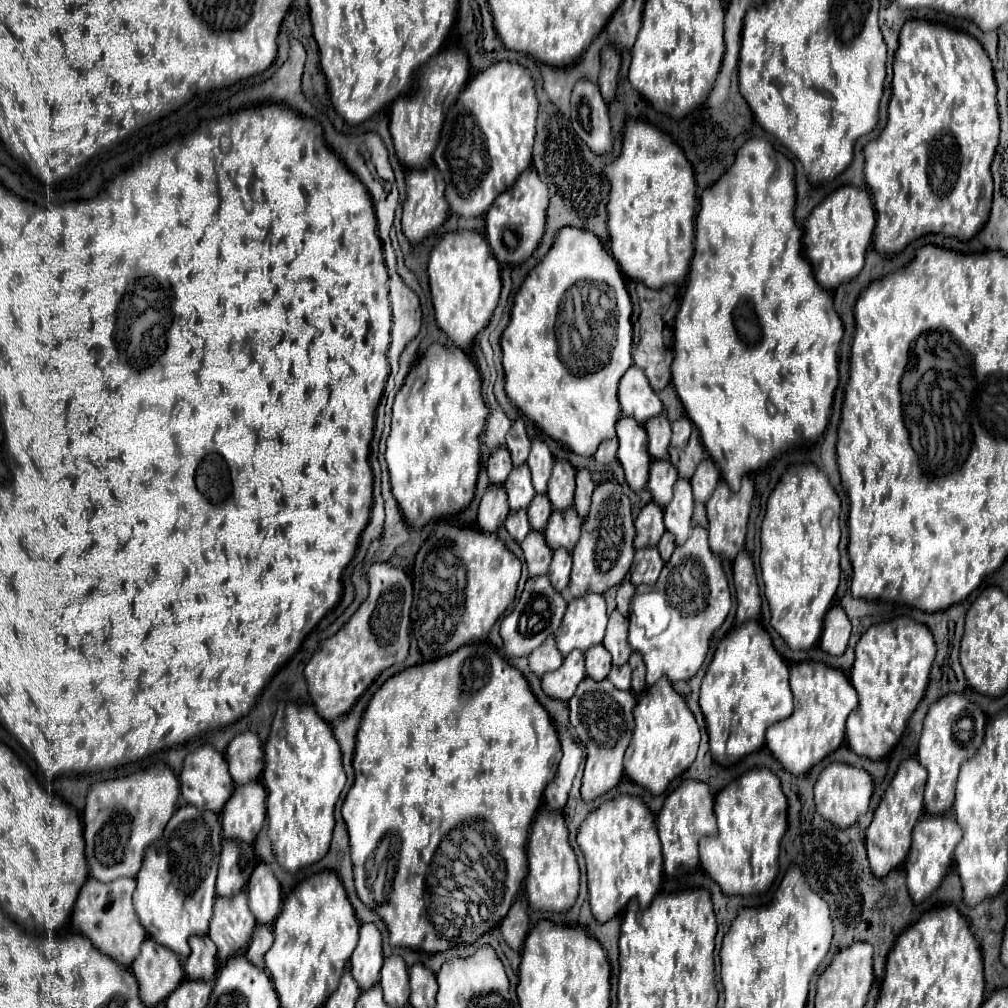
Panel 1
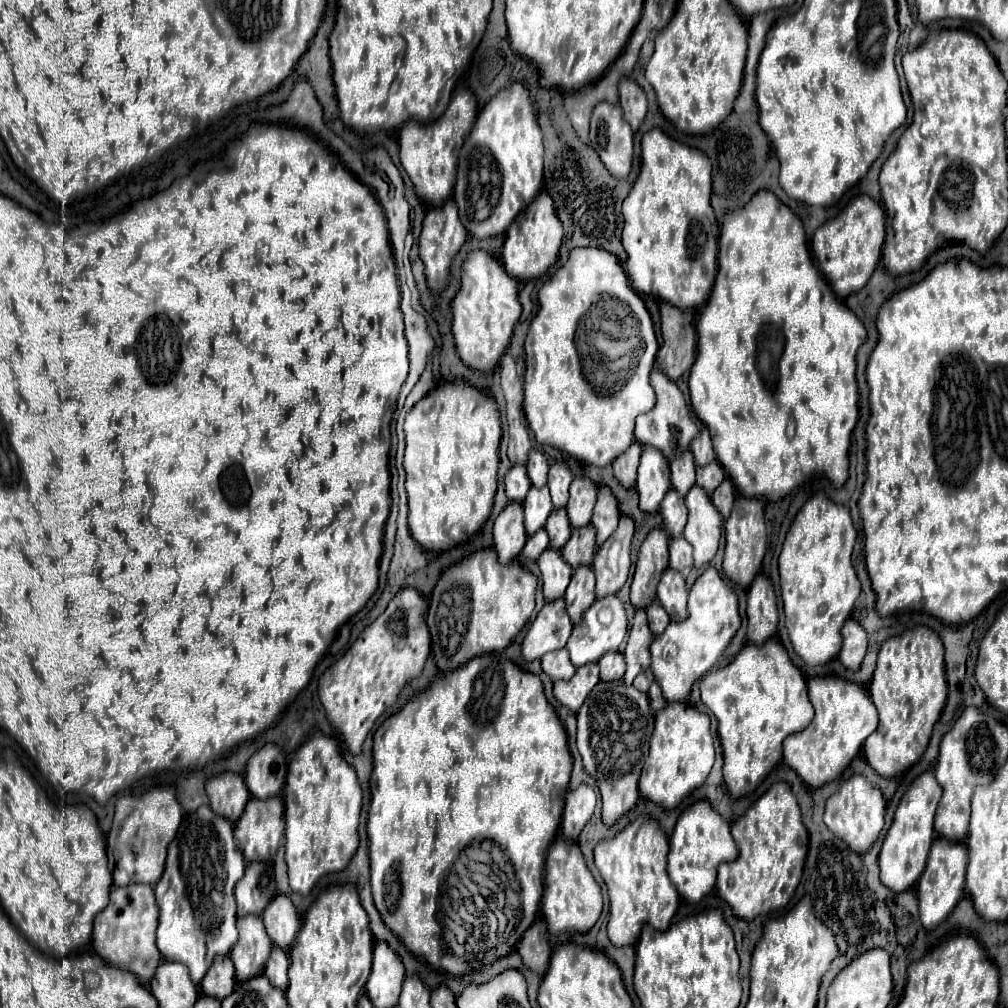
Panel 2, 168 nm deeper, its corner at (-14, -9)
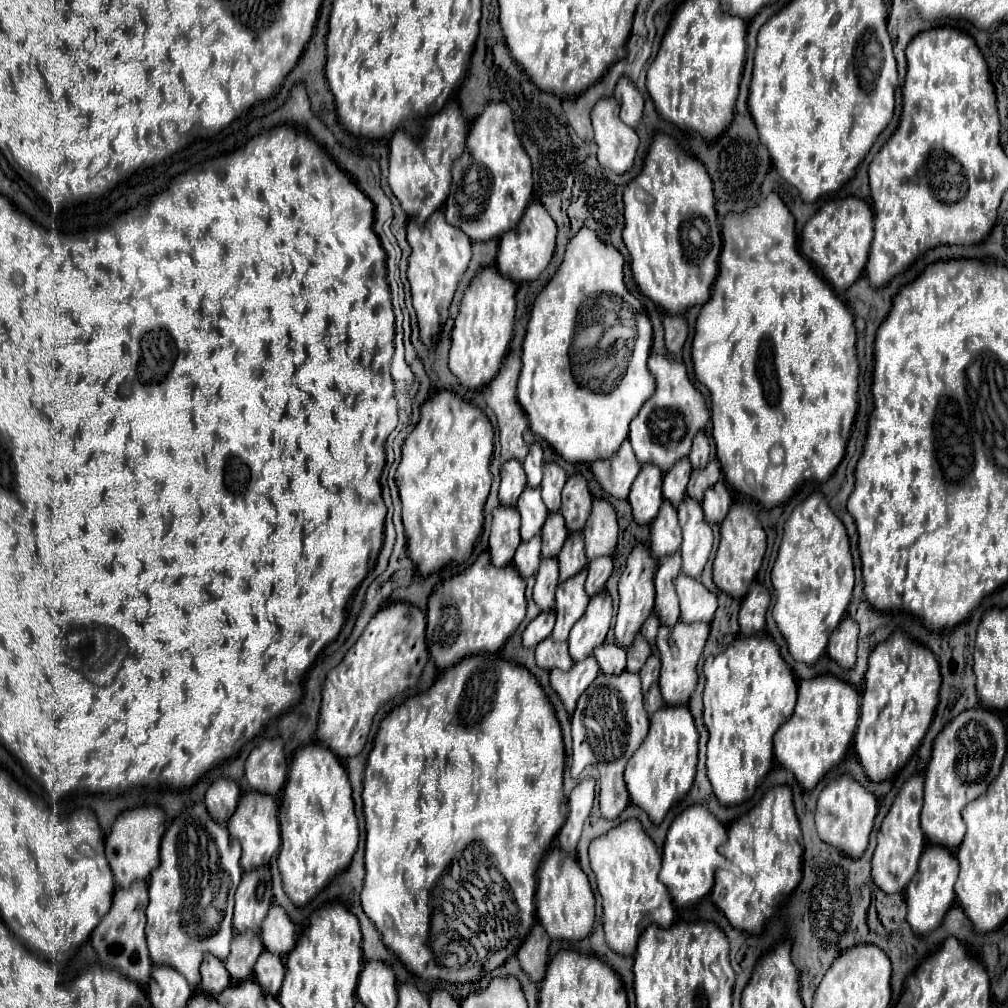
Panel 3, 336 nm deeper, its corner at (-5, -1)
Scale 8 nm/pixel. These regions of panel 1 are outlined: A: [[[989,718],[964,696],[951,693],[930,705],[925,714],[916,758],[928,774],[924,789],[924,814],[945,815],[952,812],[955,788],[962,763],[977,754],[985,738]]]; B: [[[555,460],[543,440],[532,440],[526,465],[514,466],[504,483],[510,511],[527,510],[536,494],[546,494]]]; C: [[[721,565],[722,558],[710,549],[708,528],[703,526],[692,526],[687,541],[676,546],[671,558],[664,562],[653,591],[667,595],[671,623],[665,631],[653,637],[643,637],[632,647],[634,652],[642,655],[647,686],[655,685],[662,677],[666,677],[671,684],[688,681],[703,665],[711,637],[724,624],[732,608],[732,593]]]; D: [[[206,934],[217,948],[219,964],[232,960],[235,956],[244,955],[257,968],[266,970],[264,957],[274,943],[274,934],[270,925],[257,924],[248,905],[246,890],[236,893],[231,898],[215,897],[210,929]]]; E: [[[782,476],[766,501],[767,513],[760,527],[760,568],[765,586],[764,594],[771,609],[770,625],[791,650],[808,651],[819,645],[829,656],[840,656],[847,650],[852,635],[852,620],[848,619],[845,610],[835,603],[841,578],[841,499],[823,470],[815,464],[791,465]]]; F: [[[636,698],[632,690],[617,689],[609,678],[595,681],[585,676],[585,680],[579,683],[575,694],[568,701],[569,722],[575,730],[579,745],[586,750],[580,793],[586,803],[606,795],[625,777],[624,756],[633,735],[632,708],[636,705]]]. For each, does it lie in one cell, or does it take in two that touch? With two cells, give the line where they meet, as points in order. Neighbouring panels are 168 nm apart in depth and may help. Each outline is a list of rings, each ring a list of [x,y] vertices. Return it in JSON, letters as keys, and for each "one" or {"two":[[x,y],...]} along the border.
{"A":"one","B":{"two":[[526,463],[532,487],[536,493]]},"C":"one","D":{"two":[[258,924],[252,932],[244,954]]},"E":{"two":[[835,603],[824,615],[819,644]]},"F":"one"}

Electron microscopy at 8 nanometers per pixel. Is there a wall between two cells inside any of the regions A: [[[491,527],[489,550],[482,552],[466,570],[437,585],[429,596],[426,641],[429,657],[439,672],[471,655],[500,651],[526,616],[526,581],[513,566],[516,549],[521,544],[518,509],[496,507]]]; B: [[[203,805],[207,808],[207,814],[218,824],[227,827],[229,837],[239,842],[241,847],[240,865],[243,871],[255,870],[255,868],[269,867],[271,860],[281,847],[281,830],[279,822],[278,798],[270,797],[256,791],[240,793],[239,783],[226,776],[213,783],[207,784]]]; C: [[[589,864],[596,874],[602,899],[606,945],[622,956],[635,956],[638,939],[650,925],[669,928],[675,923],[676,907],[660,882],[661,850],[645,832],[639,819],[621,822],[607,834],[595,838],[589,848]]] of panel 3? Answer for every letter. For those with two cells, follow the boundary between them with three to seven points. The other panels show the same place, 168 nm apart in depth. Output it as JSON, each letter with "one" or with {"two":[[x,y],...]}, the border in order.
{"A":{"two":[[488,550],[490,560],[497,567],[512,565]]},"B":{"two":[[242,794],[238,798],[236,808],[226,823],[227,826]]},"C":"one"}

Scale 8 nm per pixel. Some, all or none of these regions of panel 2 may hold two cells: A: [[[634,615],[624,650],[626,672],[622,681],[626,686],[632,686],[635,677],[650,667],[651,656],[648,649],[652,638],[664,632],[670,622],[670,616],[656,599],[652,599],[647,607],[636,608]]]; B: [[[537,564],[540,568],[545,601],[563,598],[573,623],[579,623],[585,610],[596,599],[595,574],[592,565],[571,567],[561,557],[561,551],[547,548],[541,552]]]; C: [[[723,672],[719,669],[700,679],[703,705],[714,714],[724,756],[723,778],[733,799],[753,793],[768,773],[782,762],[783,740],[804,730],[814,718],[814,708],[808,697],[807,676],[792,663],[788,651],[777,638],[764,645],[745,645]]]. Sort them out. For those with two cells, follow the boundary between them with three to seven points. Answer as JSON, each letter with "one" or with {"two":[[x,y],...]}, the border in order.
{"A":{"two":[[644,608],[646,622],[653,635]]},"B":{"two":[[572,569],[568,583],[563,597]]},"C":"one"}

